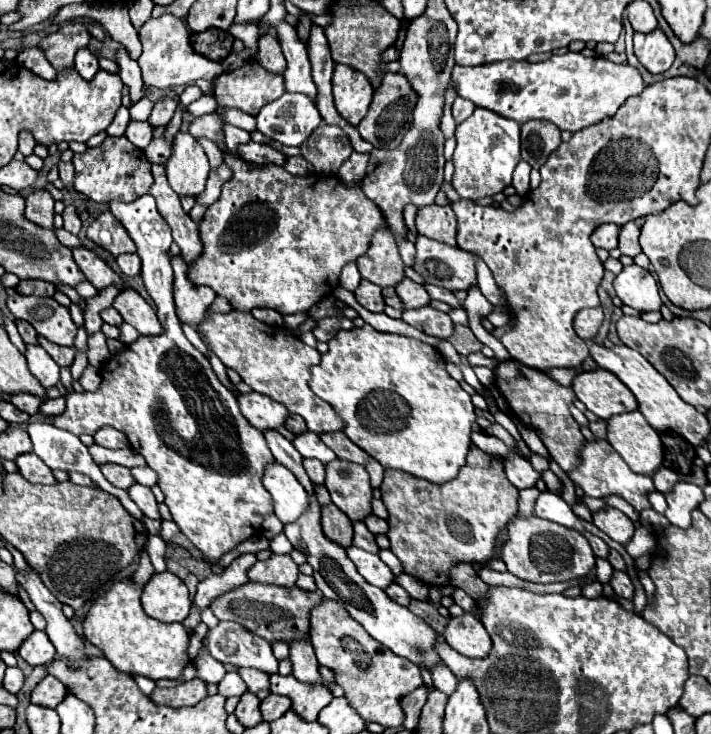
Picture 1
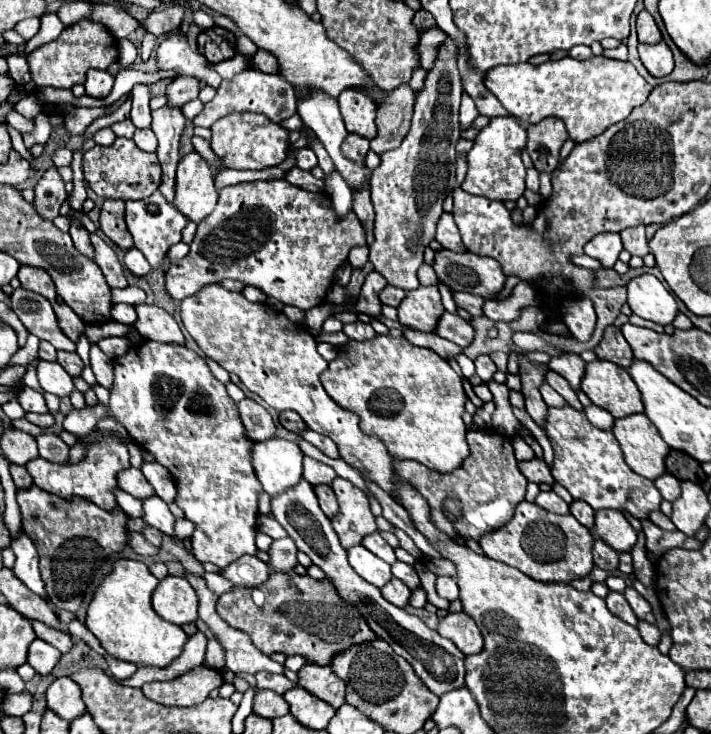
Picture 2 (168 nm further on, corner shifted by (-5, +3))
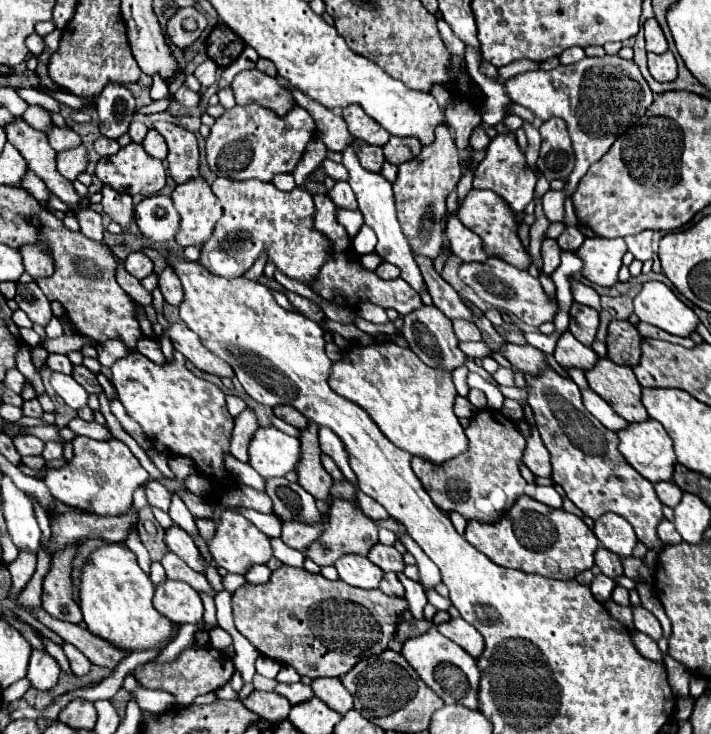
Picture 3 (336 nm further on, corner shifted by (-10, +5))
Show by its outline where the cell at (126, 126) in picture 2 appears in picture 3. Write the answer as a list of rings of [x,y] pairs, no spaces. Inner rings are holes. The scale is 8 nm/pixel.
[[[132,121],[130,129],[128,129],[128,135],[132,137],[134,143],[142,143],[142,139],[146,137],[146,131],[148,131],[148,127],[146,127],[144,123],[140,123],[140,121]]]

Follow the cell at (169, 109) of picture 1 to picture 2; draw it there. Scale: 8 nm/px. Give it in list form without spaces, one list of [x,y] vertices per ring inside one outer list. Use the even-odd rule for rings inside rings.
[[[181,75],[173,79],[173,83],[167,87],[167,97],[171,107],[183,107],[187,101],[197,99],[201,89],[201,79],[191,77],[191,75]]]

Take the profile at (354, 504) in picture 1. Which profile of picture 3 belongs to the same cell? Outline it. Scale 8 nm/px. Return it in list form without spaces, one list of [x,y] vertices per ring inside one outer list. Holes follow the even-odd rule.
[[[336,497],[328,511],[326,531],[322,533],[322,537],[318,537],[318,541],[314,541],[308,547],[306,557],[316,561],[318,565],[334,565],[334,561],[346,553],[366,555],[376,543],[378,543],[378,525],[360,509],[360,505],[356,501]]]

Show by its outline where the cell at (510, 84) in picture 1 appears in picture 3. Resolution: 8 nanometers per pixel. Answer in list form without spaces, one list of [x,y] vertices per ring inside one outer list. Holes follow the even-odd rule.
[[[618,55],[584,57],[578,63],[558,65],[556,69],[550,71],[544,69],[526,71],[516,77],[510,77],[504,83],[504,87],[508,97],[514,103],[530,109],[536,119],[546,121],[550,117],[560,117],[568,125],[576,155],[576,165],[568,177],[568,185],[560,193],[550,189],[542,197],[544,215],[550,221],[564,219],[564,197],[574,193],[580,177],[588,171],[588,167],[594,161],[598,161],[614,143],[614,139],[622,135],[630,125],[634,125],[652,103],[652,91],[646,79],[642,77],[638,65]]]

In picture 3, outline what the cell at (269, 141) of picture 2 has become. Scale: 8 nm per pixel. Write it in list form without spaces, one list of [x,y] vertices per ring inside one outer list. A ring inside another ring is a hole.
[[[236,105],[228,109],[210,129],[210,137],[206,139],[206,159],[210,169],[218,177],[228,179],[258,179],[272,181],[276,173],[294,171],[300,161],[306,143],[314,135],[312,117],[306,109],[296,105],[284,117],[278,117],[274,111],[264,109],[260,105]]]

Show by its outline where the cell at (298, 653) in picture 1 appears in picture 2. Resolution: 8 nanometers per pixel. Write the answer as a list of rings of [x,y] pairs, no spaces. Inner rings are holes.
[[[305,665],[299,671],[299,687],[339,709],[345,703],[345,683],[333,675],[331,667]]]

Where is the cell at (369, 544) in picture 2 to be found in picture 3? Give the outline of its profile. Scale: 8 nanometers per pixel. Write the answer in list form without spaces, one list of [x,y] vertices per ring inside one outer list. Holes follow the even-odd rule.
[[[376,543],[370,553],[368,553],[368,559],[378,565],[380,569],[386,569],[386,571],[394,571],[394,573],[400,573],[404,569],[404,559],[402,555],[390,547],[390,545],[382,545],[382,543]]]

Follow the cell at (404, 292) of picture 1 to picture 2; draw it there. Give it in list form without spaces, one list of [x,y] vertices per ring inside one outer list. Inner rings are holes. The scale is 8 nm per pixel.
[[[437,285],[419,287],[415,291],[409,291],[407,297],[397,307],[399,311],[399,323],[403,327],[421,331],[421,333],[435,333],[437,321],[443,315],[443,303],[441,293]]]

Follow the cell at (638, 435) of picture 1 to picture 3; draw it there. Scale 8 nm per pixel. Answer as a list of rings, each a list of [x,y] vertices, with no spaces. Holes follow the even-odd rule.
[[[654,419],[630,423],[618,431],[620,453],[648,481],[670,481],[676,465],[672,441],[662,425]]]

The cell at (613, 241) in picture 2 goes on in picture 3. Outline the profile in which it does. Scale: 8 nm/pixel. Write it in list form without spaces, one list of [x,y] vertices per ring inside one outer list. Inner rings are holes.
[[[584,239],[578,255],[584,261],[582,275],[596,285],[610,287],[618,281],[618,271],[622,267],[622,255],[626,253],[624,239]]]

